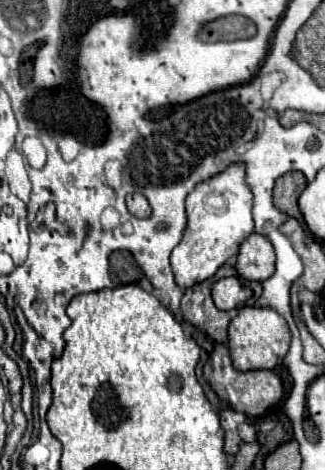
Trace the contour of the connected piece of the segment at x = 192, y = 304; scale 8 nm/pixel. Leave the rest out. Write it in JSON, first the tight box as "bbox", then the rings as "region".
{"bbox":[181,278,238,344],"region":[[[211,278],[211,280],[199,282],[199,284],[191,286],[191,288],[187,288],[185,294],[183,294],[183,300],[181,300],[181,310],[183,310],[183,318],[185,318],[187,322],[191,322],[195,328],[203,330],[211,340],[223,344],[223,342],[227,342],[227,324],[229,324],[229,320],[236,315],[234,311],[237,310],[238,307],[229,312],[217,310],[215,304],[213,304],[213,300],[211,300],[211,292],[209,292],[213,282],[215,282],[215,280]]]}

